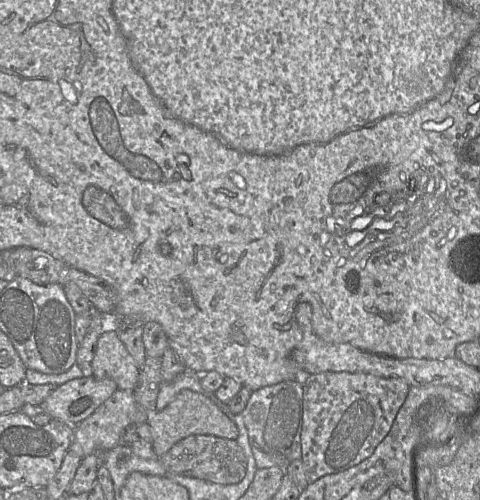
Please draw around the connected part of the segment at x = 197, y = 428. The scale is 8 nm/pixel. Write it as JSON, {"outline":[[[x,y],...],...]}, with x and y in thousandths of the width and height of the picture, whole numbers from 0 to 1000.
{"outline":[[[394,778],[371,786],[340,820],[319,824],[306,846],[315,856],[317,892],[331,916],[344,910],[365,886],[396,870],[442,870],[483,880],[496,874],[490,846],[438,796]]]}

